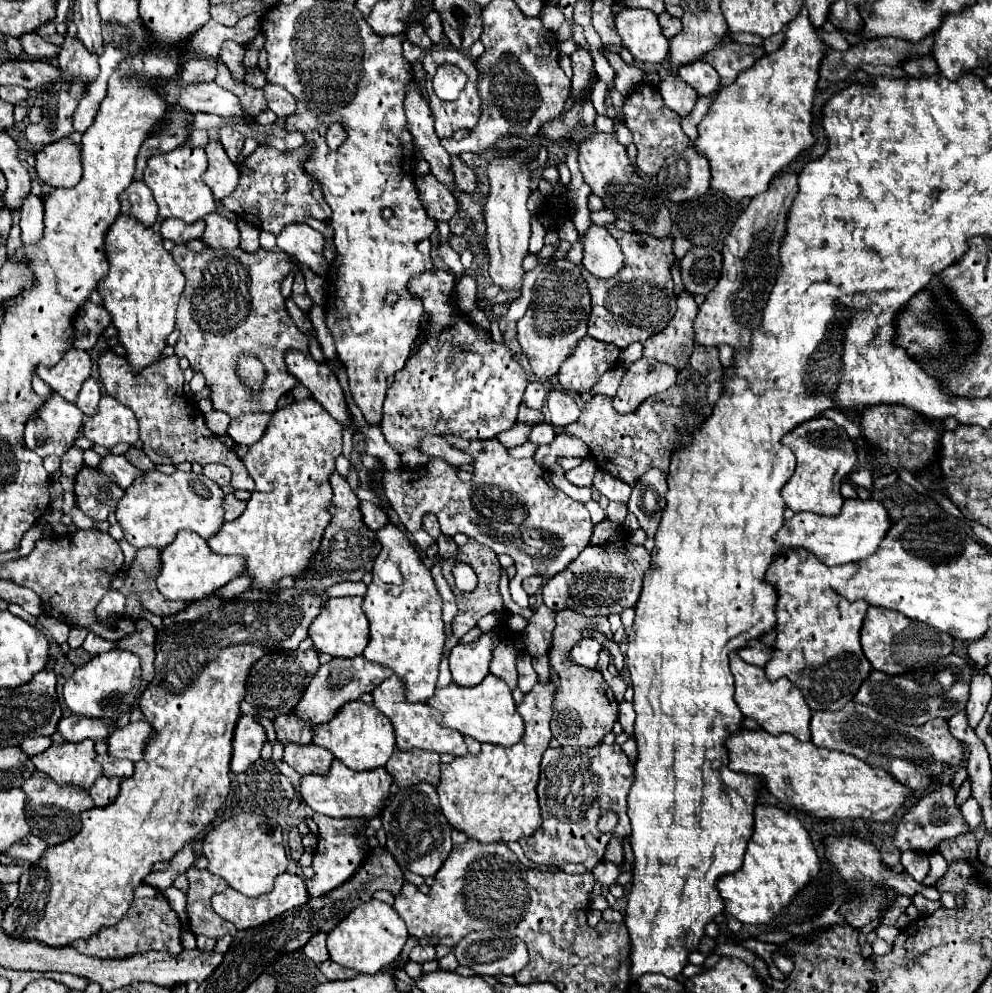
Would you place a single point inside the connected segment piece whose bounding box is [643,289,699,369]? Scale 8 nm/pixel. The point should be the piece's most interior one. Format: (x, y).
(674, 345)

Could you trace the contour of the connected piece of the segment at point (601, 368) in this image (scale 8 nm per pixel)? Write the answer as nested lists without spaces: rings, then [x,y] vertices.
[[[583,337],[583,341],[577,343],[575,353],[561,365],[557,377],[565,391],[583,393],[591,391],[591,387],[599,381],[603,373],[617,367],[621,349],[617,345]]]

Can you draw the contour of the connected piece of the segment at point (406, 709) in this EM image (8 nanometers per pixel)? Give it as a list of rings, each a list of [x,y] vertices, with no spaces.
[[[389,677],[385,679],[381,685],[377,685],[377,689],[373,689],[373,699],[375,699],[375,707],[387,715],[393,723],[395,735],[397,735],[397,749],[399,751],[411,751],[411,749],[425,749],[425,751],[433,751],[433,753],[453,753],[453,755],[465,755],[467,753],[467,745],[463,741],[463,735],[457,733],[455,729],[443,727],[441,725],[441,713],[437,713],[437,709],[429,709],[429,705],[409,705],[409,701],[405,701],[405,689],[401,689],[401,681],[397,681],[397,677]]]

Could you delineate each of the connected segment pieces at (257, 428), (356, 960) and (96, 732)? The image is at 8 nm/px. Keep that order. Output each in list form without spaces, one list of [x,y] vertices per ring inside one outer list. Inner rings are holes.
[[[245,413],[231,421],[227,433],[239,445],[253,445],[265,433],[269,421],[271,421],[271,413]]]
[[[373,899],[353,909],[353,913],[327,935],[327,949],[329,957],[347,969],[355,969],[357,973],[377,973],[399,957],[407,937],[405,921],[401,921],[397,911],[391,905]]]
[[[69,715],[59,721],[57,731],[67,741],[83,741],[83,739],[103,741],[113,733],[113,721],[89,721],[87,717]]]

